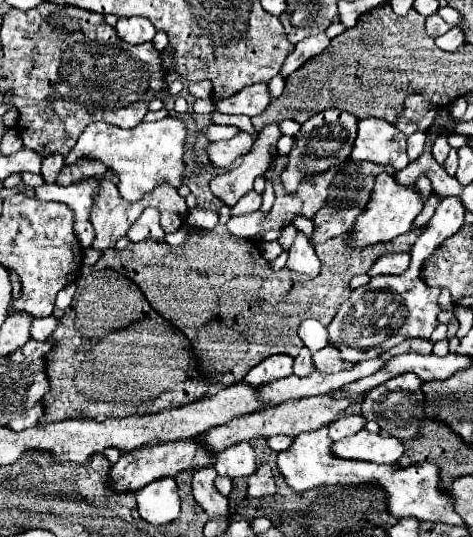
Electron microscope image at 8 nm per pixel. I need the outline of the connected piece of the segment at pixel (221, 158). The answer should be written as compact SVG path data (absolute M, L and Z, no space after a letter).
M239 133L237 137L229 139L229 141L217 141L217 143L211 143L207 147L207 153L209 153L209 159L215 167L221 167L221 169L227 169L231 167L231 163L243 155L243 153L249 153L251 151L251 135L249 133Z

